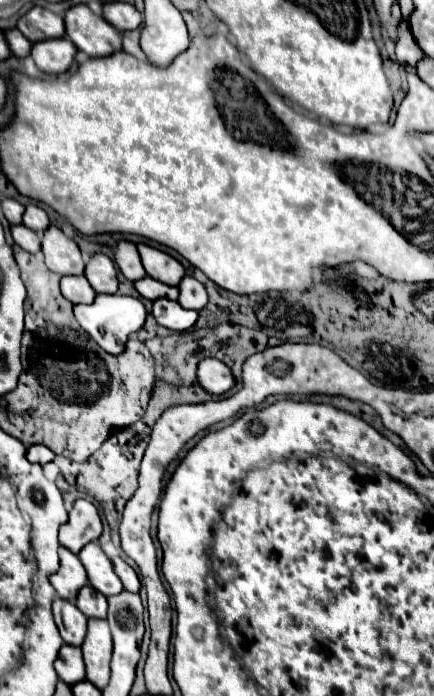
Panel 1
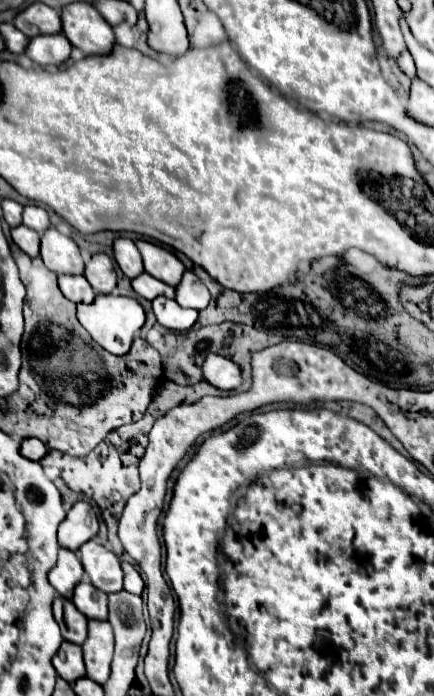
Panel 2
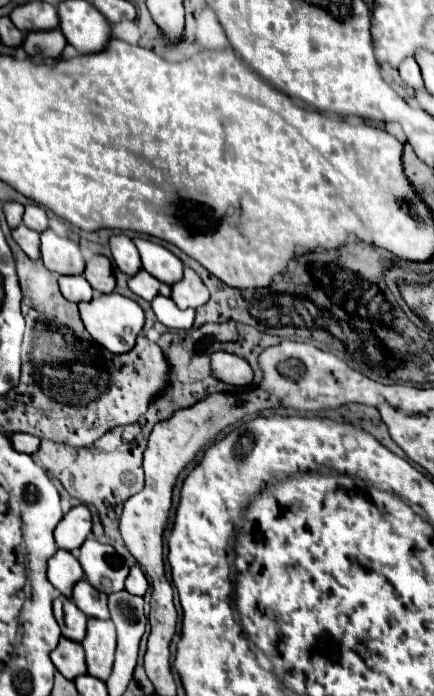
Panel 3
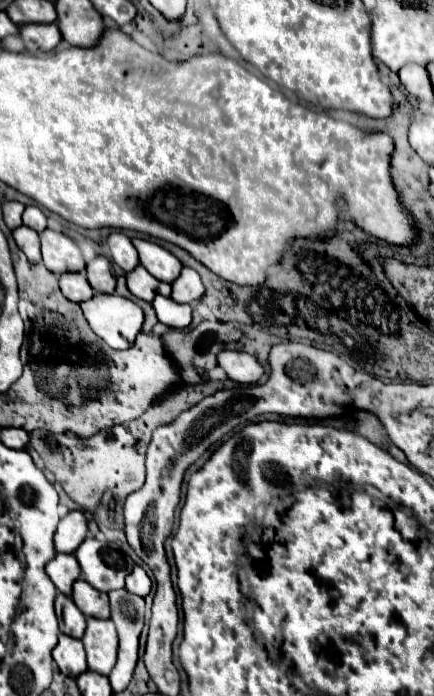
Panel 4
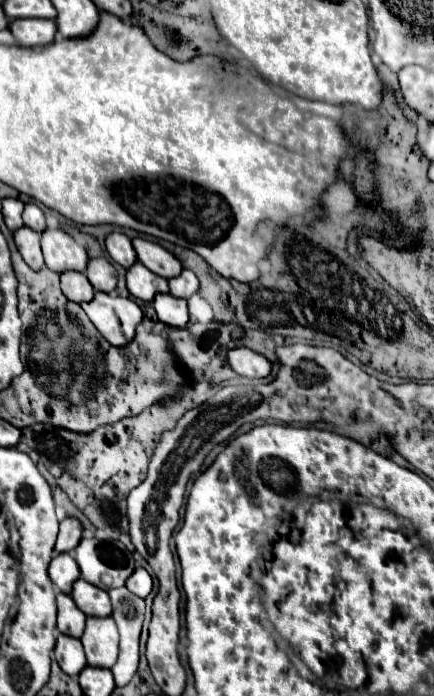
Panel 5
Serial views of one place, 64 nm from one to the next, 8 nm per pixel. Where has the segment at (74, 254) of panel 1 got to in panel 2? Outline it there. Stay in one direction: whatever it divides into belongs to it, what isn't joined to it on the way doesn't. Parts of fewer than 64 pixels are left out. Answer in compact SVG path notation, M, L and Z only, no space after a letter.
M48 228L42 234L40 256L46 268L50 268L56 274L82 274L84 272L84 262L82 262L76 242L56 232L54 228Z

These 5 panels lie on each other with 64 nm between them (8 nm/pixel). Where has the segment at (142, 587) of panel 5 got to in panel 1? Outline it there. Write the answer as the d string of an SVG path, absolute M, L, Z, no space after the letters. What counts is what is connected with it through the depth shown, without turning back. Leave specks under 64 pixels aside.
M116 556L116 558L112 558L112 562L114 562L114 568L116 568L116 574L120 576L120 580L122 580L122 584L124 584L124 588L128 590L128 592L134 592L134 594L138 594L140 592L140 578L138 578L138 574L134 572L134 568L130 566L130 564L126 564L120 556Z

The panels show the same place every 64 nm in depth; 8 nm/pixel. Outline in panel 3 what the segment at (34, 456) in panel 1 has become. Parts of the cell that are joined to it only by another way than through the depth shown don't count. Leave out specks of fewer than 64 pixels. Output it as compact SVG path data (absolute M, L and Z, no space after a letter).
M16 432L12 436L8 436L12 442L12 448L16 452L24 452L24 454L34 454L38 450L38 438L24 434L24 432Z

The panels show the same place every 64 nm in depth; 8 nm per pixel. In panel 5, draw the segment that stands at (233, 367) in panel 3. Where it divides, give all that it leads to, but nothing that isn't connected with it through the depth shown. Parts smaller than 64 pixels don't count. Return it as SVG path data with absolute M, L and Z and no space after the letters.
M234 348L228 352L228 362L244 378L264 378L272 372L272 360L250 348Z

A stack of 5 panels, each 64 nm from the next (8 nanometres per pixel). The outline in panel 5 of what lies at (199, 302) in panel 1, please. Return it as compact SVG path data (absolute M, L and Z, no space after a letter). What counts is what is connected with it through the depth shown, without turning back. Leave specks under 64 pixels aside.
M182 270L180 276L176 278L168 278L168 286L170 286L170 294L176 298L184 298L188 300L196 290L198 290L198 278L192 270Z

